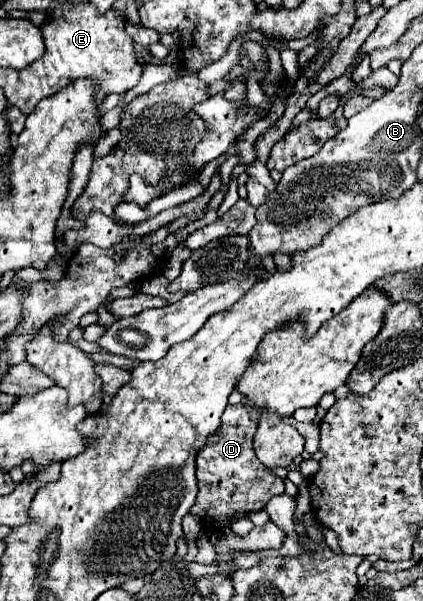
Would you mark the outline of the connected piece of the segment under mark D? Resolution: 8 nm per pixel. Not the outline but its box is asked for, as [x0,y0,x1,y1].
[191,404,285,526]

